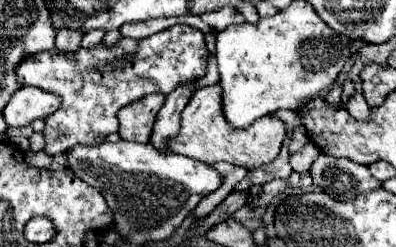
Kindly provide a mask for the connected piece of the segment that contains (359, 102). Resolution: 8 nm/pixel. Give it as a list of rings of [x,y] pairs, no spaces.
[[[354,93],[354,97],[350,97],[346,109],[350,111],[350,115],[358,121],[370,121],[370,107],[366,103],[366,99],[360,93]]]

